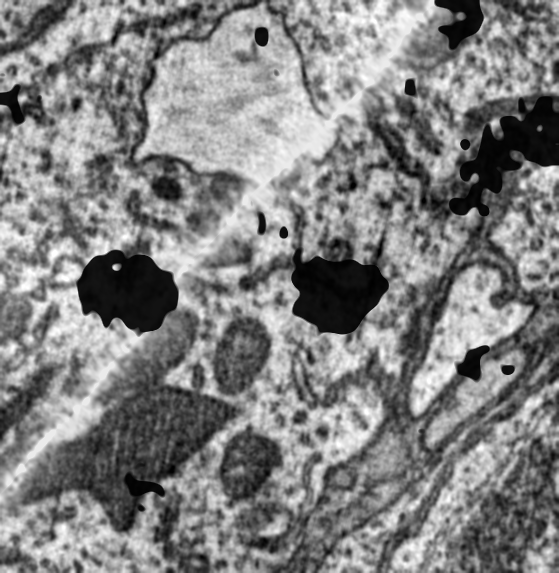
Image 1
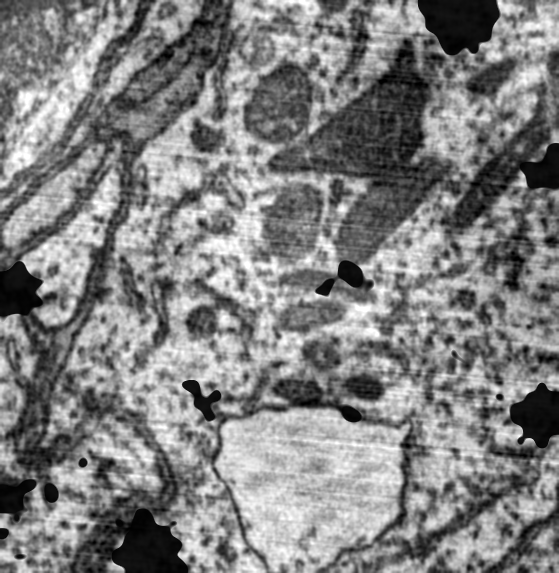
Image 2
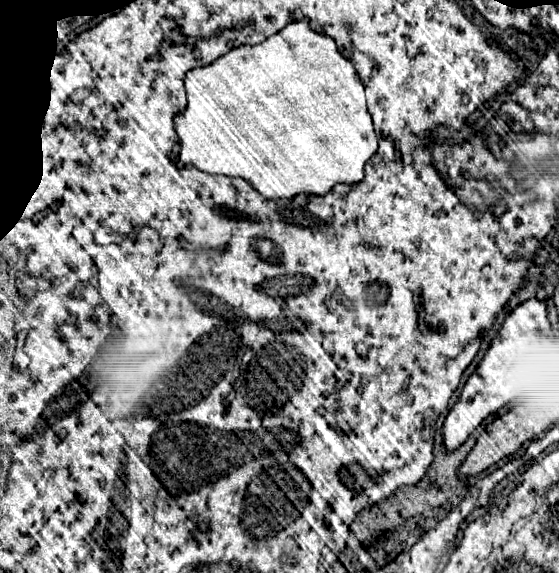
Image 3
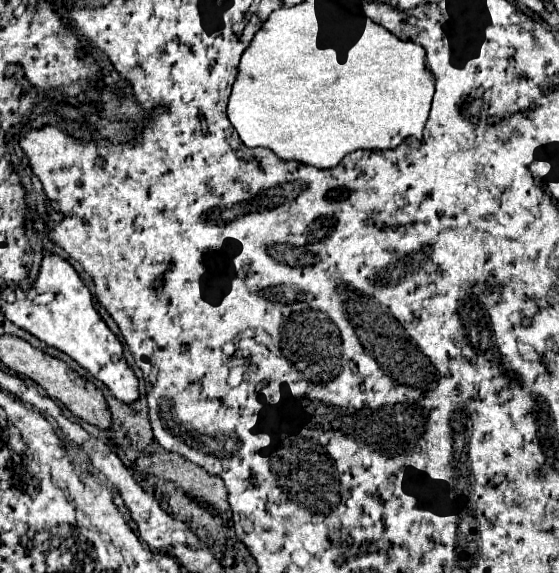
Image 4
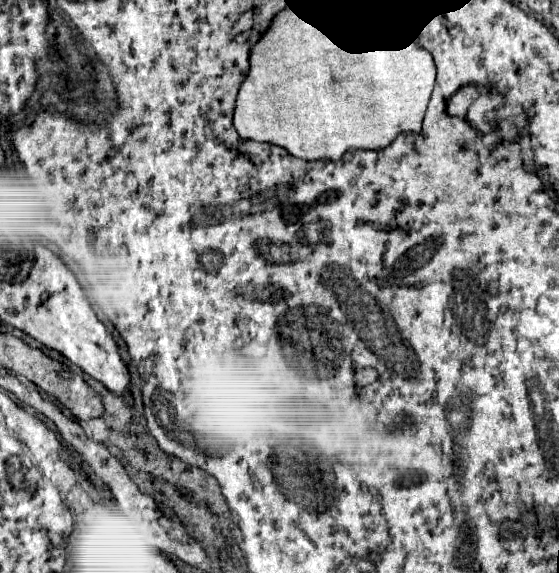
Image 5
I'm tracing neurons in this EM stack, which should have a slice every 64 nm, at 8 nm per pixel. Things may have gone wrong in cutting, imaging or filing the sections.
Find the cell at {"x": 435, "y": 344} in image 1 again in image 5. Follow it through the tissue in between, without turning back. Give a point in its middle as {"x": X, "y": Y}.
{"x": 64, "y": 322}

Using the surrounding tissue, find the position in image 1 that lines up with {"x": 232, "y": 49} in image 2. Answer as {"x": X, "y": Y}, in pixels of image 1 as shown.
{"x": 296, "y": 524}

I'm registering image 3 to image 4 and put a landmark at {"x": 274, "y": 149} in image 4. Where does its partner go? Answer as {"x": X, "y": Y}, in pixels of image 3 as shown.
{"x": 325, "y": 179}

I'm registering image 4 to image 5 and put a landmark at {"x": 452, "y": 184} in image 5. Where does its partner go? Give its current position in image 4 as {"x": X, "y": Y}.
{"x": 452, "y": 184}

